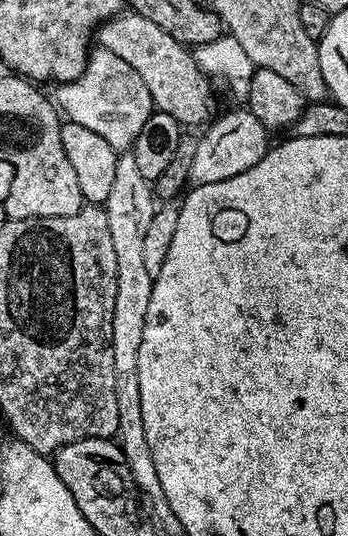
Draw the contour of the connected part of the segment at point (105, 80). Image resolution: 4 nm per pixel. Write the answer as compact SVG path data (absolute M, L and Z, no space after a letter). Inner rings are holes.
M101 47L91 52L86 70L75 81L59 84L55 89L58 90L52 93L52 97L65 120L96 131L96 135L112 143L112 147L119 151L133 146L136 135L140 135L140 127L148 123L154 109L154 100L144 85L144 79L132 71L124 59Z

